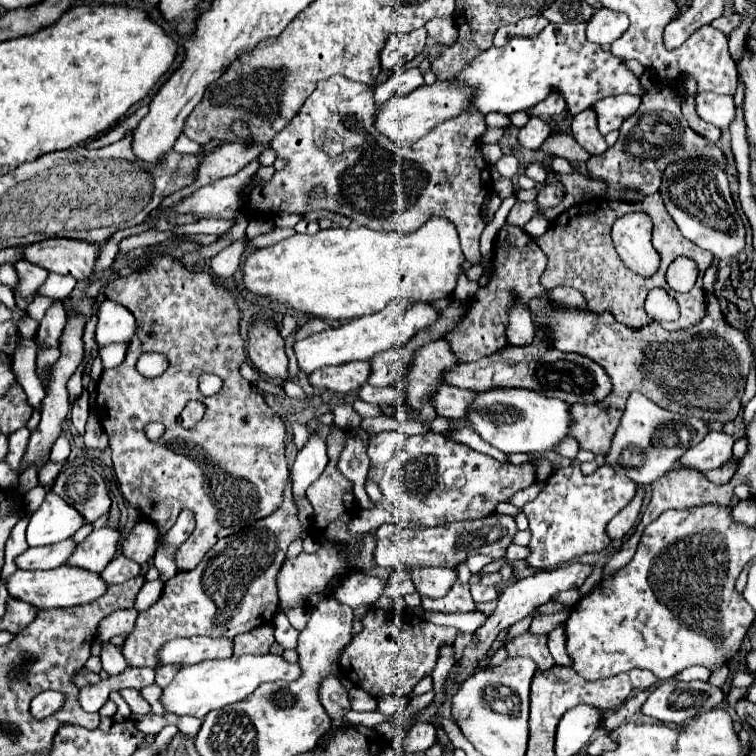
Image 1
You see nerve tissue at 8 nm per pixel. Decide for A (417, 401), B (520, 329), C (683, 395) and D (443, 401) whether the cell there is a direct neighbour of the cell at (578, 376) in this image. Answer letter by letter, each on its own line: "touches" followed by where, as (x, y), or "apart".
A: touches (450, 371)
B: touches (520, 345)
C: touches (596, 363)
D: touches (460, 387)

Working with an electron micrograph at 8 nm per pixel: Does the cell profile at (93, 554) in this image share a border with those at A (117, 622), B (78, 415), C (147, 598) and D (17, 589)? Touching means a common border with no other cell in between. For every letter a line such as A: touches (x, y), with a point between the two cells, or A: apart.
A: apart
B: apart
C: apart
D: touches (83, 568)

